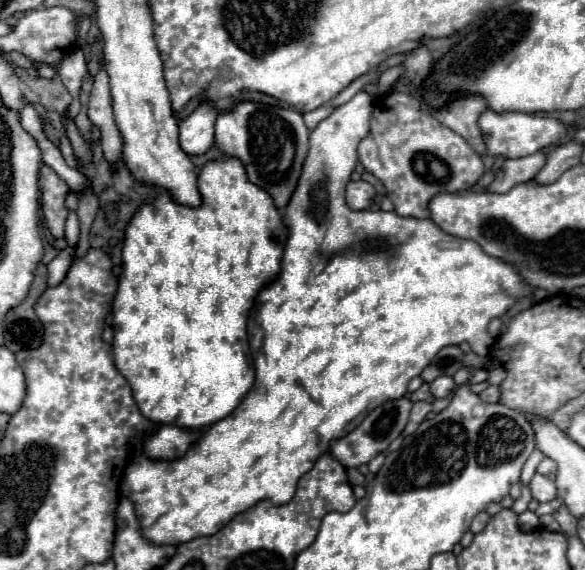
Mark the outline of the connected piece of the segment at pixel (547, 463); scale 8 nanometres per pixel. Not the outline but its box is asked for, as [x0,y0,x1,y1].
[537,458,557,480]

